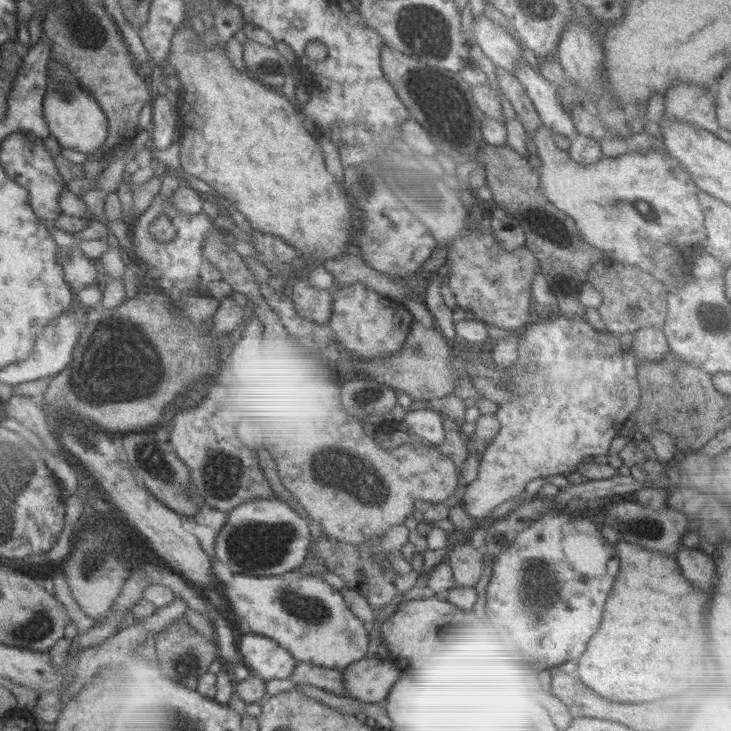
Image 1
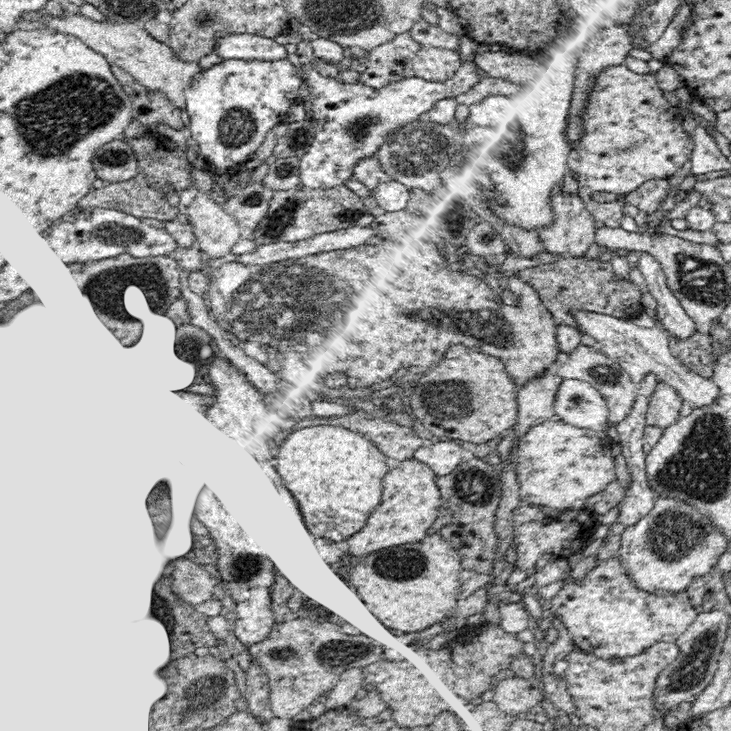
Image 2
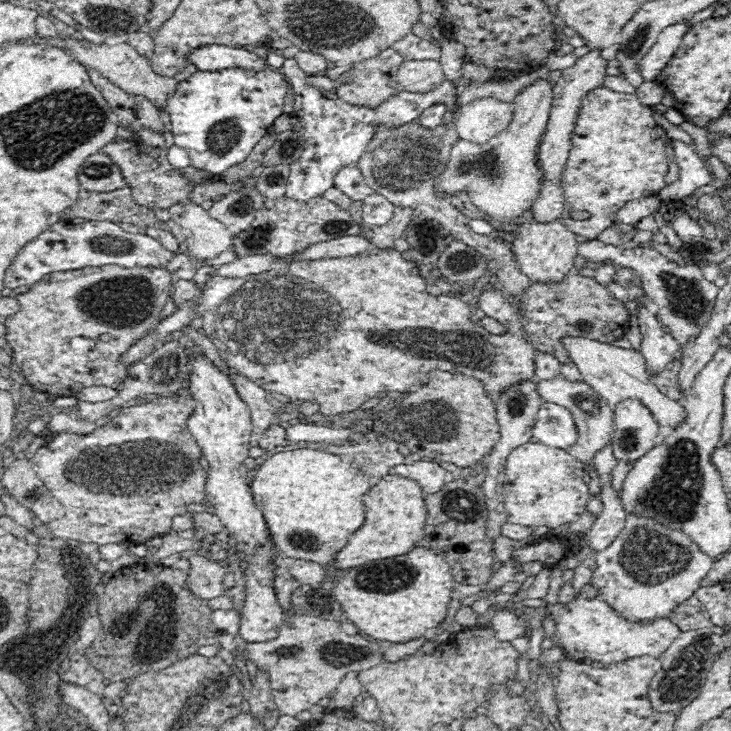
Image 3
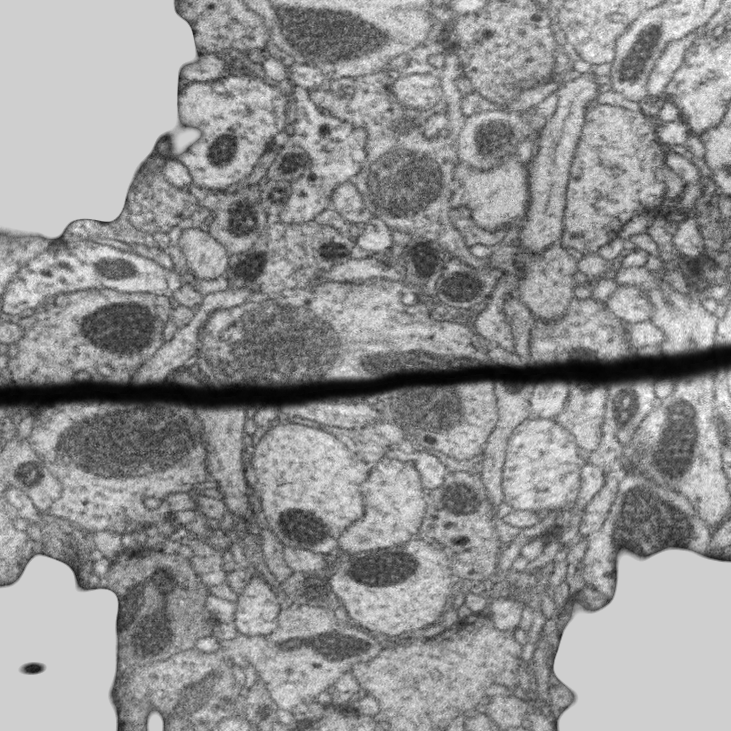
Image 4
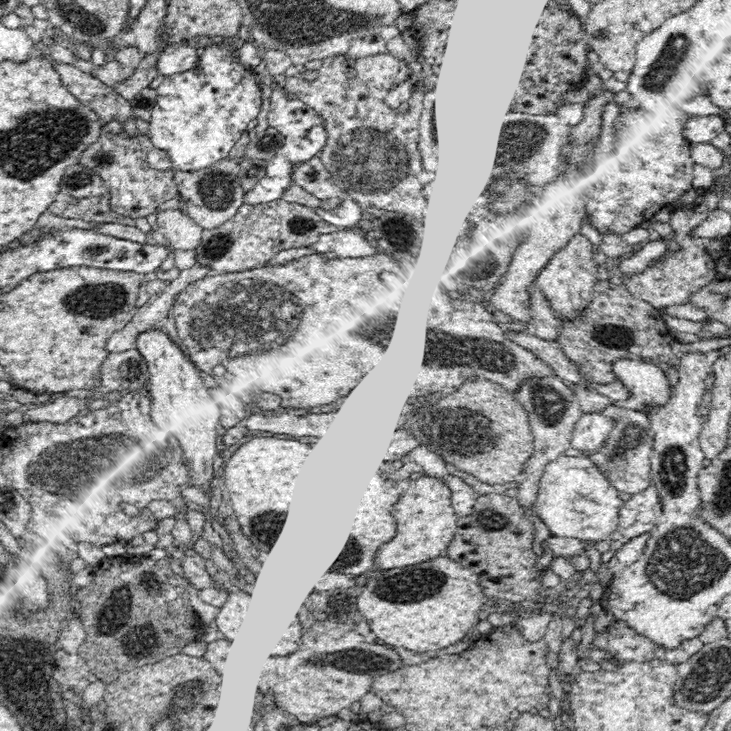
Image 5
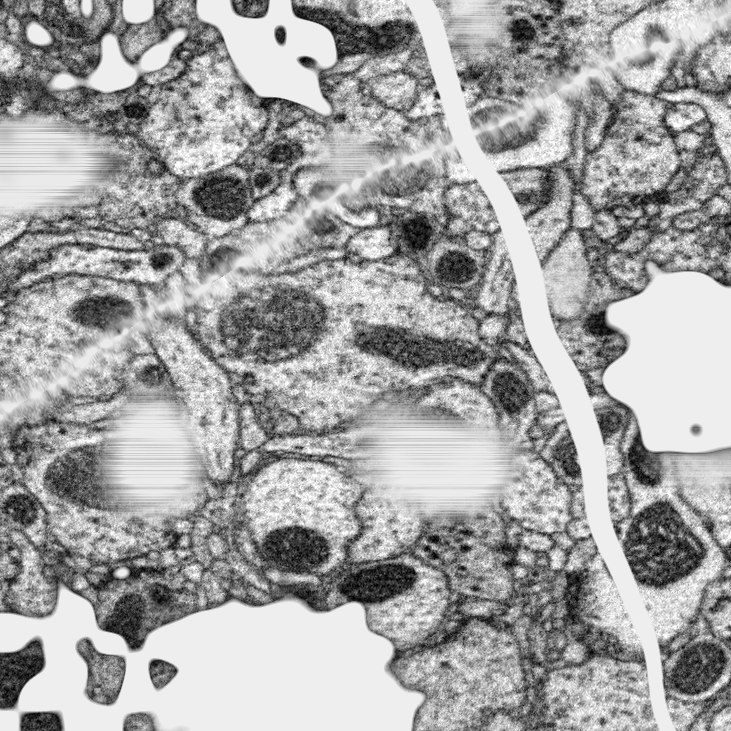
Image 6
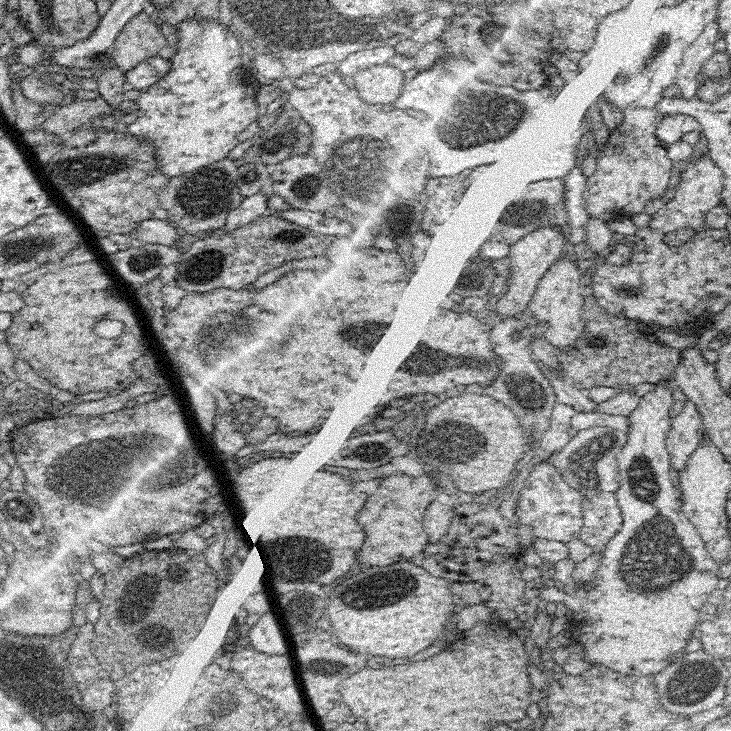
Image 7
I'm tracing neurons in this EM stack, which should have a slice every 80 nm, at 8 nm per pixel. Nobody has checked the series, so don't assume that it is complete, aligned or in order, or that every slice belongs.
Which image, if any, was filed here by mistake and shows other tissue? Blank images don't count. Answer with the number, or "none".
1

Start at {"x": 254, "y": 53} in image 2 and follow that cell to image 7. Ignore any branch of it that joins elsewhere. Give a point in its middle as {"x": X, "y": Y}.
{"x": 142, "y": 78}

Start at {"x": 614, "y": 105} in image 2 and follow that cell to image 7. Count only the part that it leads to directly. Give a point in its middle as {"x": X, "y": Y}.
{"x": 634, "y": 167}

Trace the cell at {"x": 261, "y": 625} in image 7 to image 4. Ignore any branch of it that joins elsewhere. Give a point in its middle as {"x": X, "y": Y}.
{"x": 257, "y": 614}

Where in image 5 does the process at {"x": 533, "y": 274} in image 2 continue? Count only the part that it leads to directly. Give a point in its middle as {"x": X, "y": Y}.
{"x": 621, "y": 327}

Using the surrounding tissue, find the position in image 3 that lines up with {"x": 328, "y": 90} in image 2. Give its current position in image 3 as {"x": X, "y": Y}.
{"x": 315, "y": 100}

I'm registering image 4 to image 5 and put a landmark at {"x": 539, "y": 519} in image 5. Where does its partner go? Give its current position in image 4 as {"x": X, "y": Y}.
{"x": 504, "y": 497}

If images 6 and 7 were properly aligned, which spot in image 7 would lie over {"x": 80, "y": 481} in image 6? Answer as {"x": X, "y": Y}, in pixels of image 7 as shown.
{"x": 86, "y": 477}

